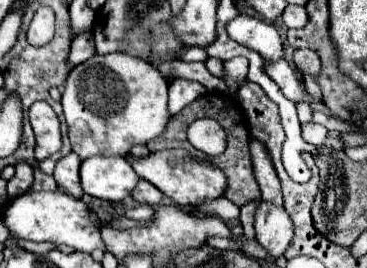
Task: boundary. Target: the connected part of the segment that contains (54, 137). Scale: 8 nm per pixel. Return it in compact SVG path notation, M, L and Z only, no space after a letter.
M36 101L30 111L30 123L36 133L36 159L42 161L62 147L62 133L58 115L46 101Z

